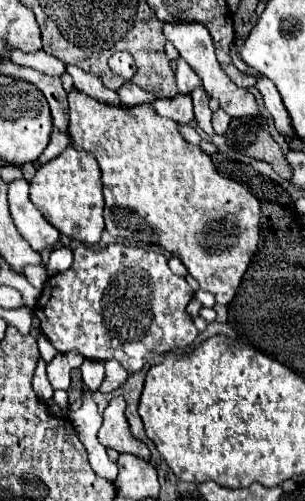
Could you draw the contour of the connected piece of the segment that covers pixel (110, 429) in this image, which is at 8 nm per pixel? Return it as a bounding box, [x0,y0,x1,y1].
[99,396,149,460]

